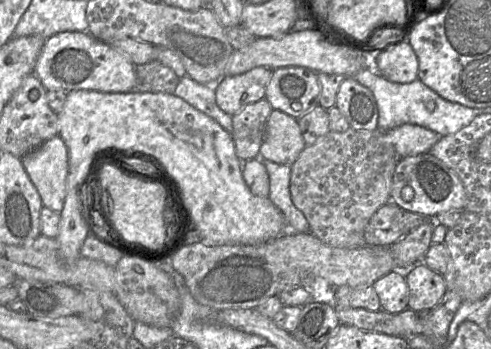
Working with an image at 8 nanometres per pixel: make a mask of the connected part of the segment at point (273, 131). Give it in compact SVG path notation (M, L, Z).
M273 109L266 121L259 158L292 166L305 146L297 119Z

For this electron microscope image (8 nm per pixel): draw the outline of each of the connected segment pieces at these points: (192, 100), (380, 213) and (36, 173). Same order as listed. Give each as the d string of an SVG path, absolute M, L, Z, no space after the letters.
M185 75L180 78L180 81L174 91L174 95L182 98L194 108L214 119L232 135L232 116L224 112L217 105L215 84L200 84L188 75Z
M391 201L381 206L364 229L365 245L390 246L408 234L404 224L404 211Z
M55 136L26 154L21 161L43 206L60 213L66 198L69 171L68 149L64 141Z

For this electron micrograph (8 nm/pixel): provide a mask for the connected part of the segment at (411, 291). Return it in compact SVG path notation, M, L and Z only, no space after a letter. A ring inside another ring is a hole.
M418 263L404 271L408 287L407 309L430 311L438 305L447 291L443 275Z

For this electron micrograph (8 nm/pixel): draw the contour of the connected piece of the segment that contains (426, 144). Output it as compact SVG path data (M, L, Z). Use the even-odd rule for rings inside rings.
M403 124L387 132L387 139L400 158L427 153L441 135L415 124Z

